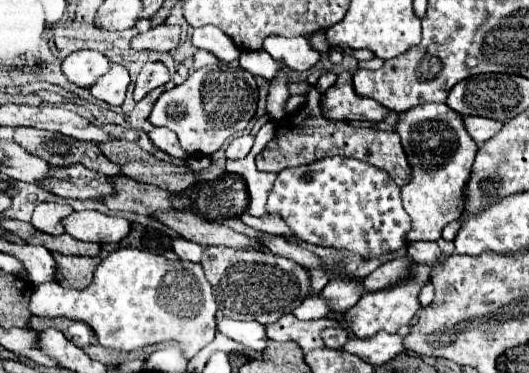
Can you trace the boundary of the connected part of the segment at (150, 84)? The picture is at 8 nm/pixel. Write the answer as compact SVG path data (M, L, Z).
M154 61L154 63L146 63L136 79L136 87L134 87L134 99L140 101L148 91L164 85L170 81L170 73L168 73L168 67L160 61Z

